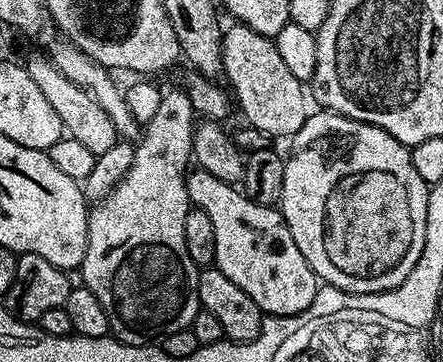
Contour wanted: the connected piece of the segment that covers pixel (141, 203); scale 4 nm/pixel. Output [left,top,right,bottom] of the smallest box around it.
[79,89,201,346]

